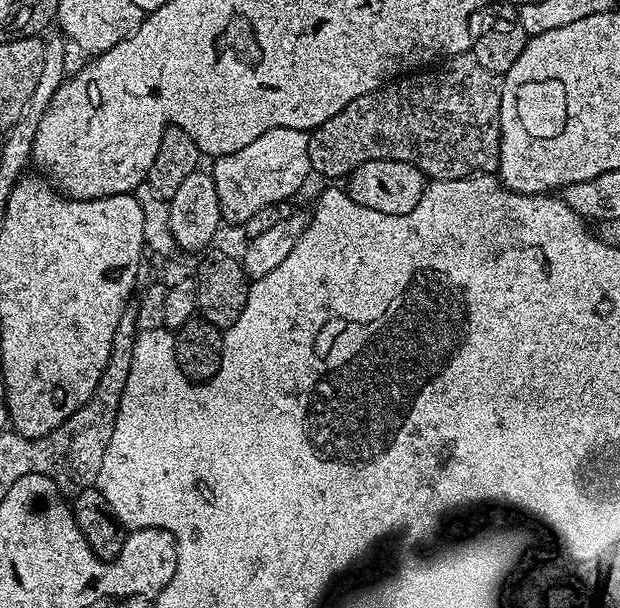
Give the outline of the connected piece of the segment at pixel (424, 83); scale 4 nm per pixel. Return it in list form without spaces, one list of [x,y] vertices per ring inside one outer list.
[[[471,54],[462,56],[450,56],[443,61],[441,68],[433,67],[431,70],[420,70],[415,74],[404,74],[399,78],[387,83],[383,88],[375,88],[370,94],[362,98],[354,98],[350,106],[338,110],[334,118],[326,118],[322,126],[311,129],[309,138],[309,166],[317,176],[329,176],[336,180],[347,178],[362,162],[371,160],[397,160],[398,162],[410,162],[410,166],[418,166],[425,177],[432,180],[461,180],[467,176],[478,176],[481,174],[492,174],[500,167],[500,111],[502,110],[502,90],[504,89],[501,77],[497,73],[486,70],[486,66],[478,66],[478,62]]]

